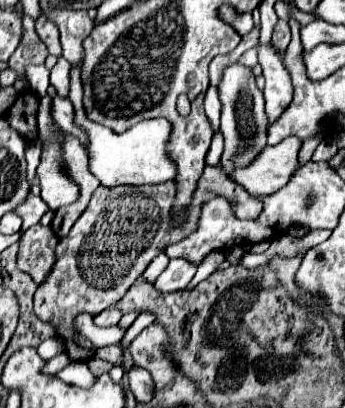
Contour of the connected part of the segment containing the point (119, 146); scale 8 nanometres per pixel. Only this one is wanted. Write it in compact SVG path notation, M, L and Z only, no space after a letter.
M74 67L70 71L70 101L74 105L74 125L78 125L86 133L86 155L88 169L104 187L116 185L156 185L174 179L176 165L166 155L166 143L170 137L170 123L166 119L146 119L136 123L132 129L124 133L114 133L104 125L90 121L82 107L82 67Z

